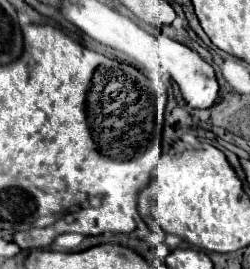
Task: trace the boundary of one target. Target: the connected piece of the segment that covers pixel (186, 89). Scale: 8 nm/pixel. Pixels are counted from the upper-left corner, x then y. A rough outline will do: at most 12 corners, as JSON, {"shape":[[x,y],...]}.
{"shape":[[164,37],[162,67],[190,107],[218,101],[214,69]]}

